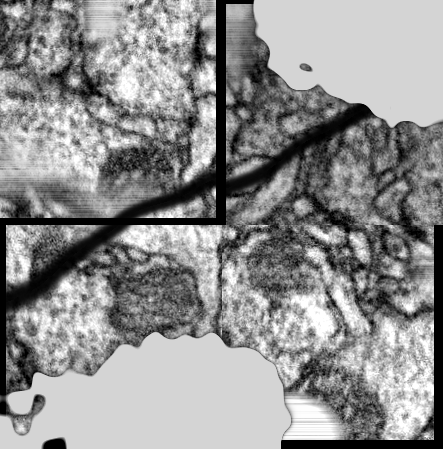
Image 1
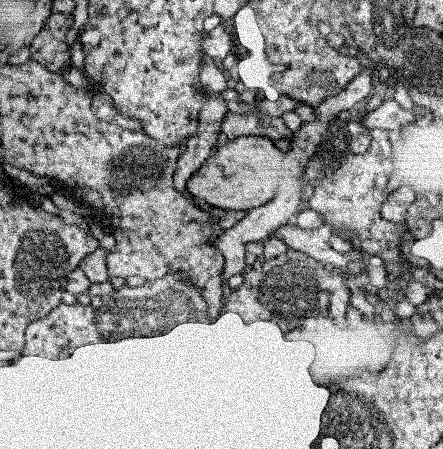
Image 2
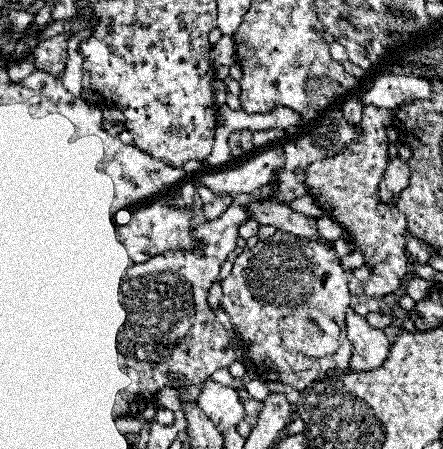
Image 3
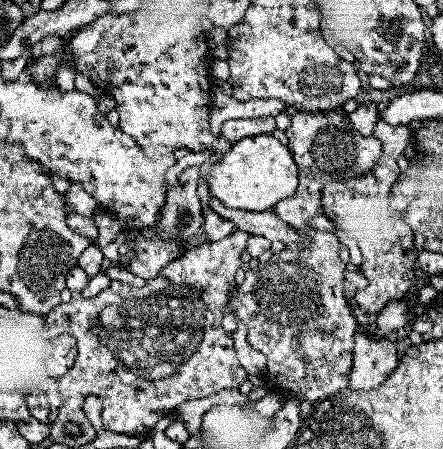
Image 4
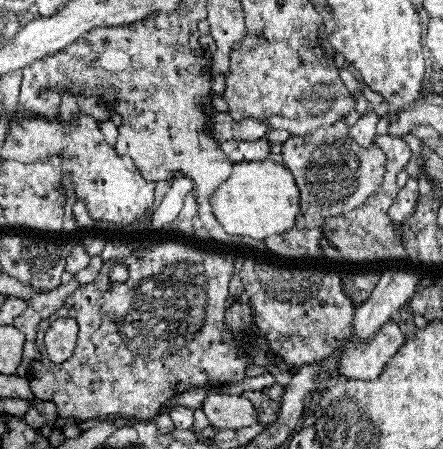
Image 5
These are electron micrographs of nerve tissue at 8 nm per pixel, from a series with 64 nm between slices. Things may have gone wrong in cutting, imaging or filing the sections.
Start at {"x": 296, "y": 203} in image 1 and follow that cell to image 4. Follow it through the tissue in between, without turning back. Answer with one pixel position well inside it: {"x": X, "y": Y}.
{"x": 321, "y": 222}

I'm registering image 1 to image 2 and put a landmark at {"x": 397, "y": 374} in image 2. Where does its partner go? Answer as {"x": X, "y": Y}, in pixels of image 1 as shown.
{"x": 383, "y": 355}

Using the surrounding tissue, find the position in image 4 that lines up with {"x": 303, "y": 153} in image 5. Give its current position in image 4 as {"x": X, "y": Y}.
{"x": 305, "y": 129}

